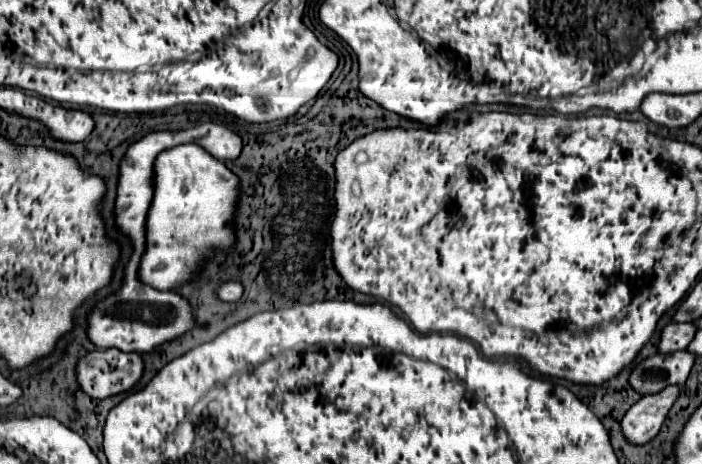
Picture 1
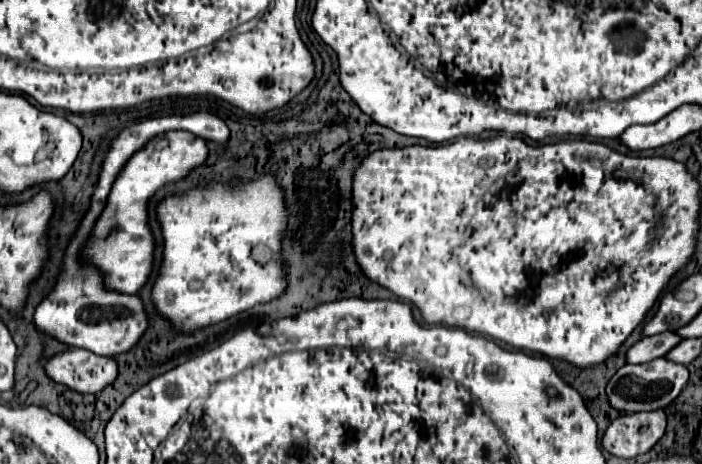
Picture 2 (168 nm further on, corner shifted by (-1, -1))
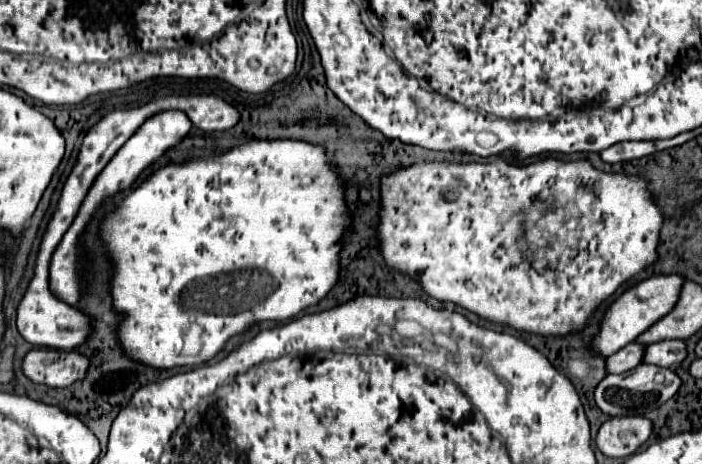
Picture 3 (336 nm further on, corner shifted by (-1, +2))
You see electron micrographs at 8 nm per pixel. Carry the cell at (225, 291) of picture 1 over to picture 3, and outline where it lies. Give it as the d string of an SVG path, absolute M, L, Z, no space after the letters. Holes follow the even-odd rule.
M251 141L247 145L235 147L229 153L213 155L213 157L201 157L201 159L189 159L183 165L167 165L159 171L155 171L147 181L143 181L139 187L135 187L123 203L113 211L103 227L101 235L109 247L109 253L115 261L115 271L111 279L111 295L115 311L123 313L123 321L119 327L119 339L125 347L125 353L133 359L139 359L141 363L147 363L157 369L175 367L175 365L199 365L207 359L211 359L215 353L219 353L225 345L225 341L243 329L247 329L255 321L263 319L289 319L297 315L301 309L315 305L319 299L323 299L329 289L335 285L339 277L339 249L341 249L341 235L345 233L349 225L347 207L343 201L343 183L333 173L331 163L325 157L323 147L315 147L303 141ZM197 323L203 329L201 341L203 349L199 355L193 357L181 357L183 349L183 333L189 331L189 327Z

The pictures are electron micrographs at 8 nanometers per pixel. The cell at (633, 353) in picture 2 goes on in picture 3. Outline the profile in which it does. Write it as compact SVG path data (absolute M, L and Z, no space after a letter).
M629 343L621 351L613 353L607 359L607 373L625 373L633 367L641 365L645 357L645 345L643 343Z

